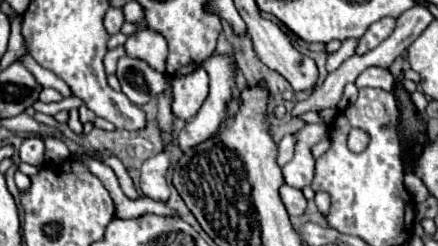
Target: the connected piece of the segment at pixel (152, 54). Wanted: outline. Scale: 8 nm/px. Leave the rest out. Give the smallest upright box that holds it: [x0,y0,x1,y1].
[124,22,168,72]

